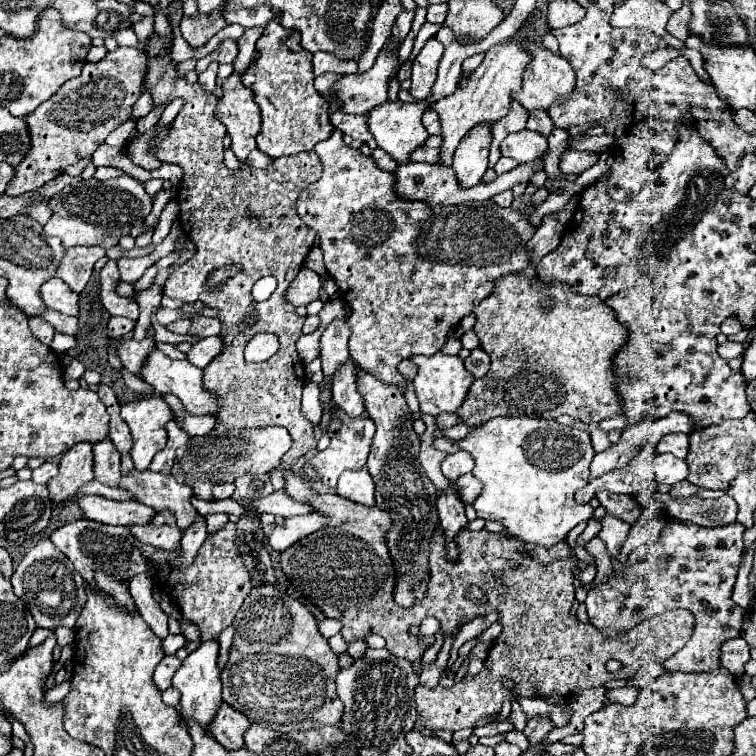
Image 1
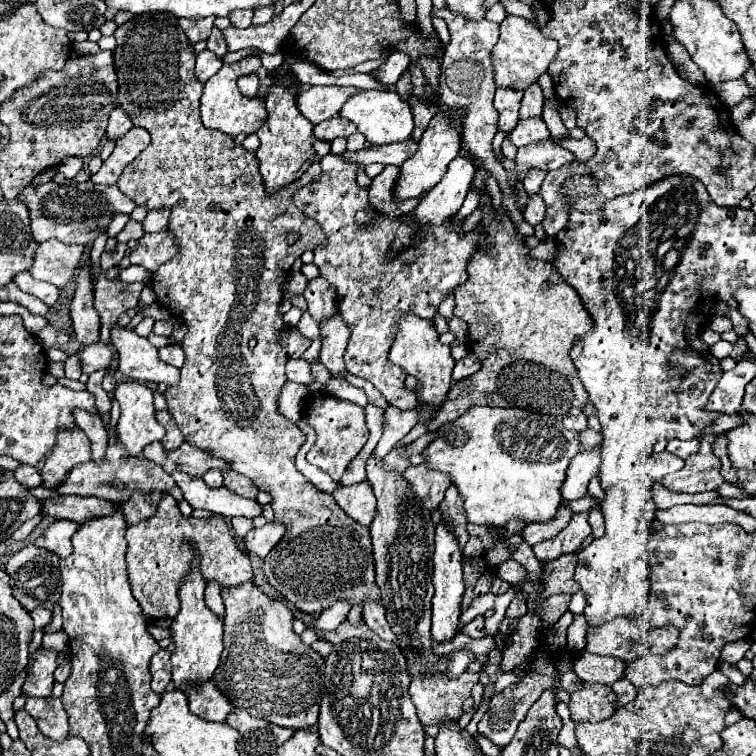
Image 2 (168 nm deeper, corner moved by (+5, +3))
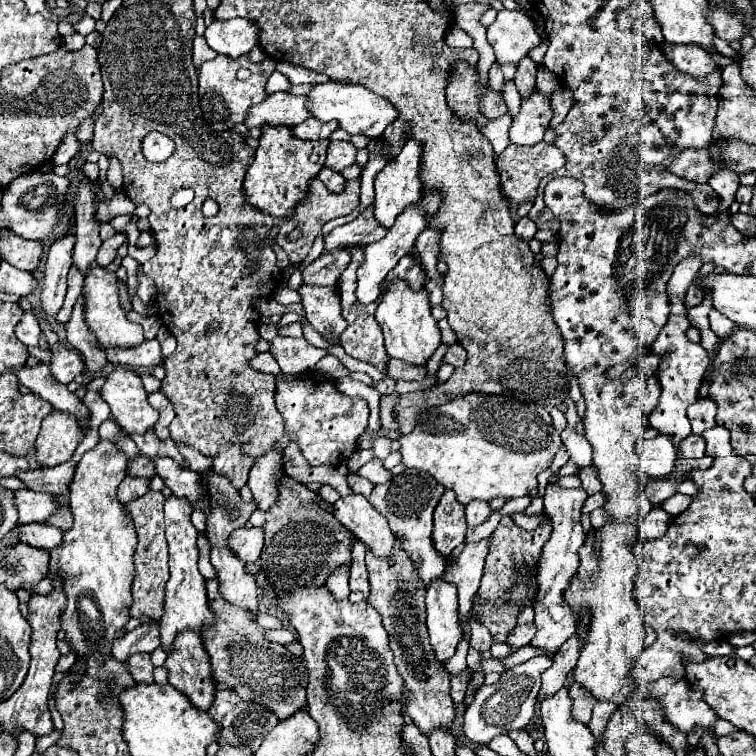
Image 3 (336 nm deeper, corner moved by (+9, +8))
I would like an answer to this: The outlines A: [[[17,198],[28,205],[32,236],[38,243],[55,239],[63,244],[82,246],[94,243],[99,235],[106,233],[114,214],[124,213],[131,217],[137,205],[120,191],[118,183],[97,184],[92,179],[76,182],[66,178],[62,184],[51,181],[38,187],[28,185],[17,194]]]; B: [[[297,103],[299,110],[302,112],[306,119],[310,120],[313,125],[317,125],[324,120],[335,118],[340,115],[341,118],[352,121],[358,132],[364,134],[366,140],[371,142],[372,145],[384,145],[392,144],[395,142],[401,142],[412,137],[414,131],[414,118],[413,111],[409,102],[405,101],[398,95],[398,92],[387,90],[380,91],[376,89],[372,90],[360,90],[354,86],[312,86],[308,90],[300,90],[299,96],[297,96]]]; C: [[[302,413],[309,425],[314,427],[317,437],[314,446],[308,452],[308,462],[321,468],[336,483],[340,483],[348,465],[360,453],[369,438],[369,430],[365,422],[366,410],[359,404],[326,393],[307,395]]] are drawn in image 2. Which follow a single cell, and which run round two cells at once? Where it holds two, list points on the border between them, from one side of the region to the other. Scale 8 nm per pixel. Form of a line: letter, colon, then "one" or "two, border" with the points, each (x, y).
A: one
B: two, border (361, 91), (352, 95), (341, 106), (339, 114)
C: one

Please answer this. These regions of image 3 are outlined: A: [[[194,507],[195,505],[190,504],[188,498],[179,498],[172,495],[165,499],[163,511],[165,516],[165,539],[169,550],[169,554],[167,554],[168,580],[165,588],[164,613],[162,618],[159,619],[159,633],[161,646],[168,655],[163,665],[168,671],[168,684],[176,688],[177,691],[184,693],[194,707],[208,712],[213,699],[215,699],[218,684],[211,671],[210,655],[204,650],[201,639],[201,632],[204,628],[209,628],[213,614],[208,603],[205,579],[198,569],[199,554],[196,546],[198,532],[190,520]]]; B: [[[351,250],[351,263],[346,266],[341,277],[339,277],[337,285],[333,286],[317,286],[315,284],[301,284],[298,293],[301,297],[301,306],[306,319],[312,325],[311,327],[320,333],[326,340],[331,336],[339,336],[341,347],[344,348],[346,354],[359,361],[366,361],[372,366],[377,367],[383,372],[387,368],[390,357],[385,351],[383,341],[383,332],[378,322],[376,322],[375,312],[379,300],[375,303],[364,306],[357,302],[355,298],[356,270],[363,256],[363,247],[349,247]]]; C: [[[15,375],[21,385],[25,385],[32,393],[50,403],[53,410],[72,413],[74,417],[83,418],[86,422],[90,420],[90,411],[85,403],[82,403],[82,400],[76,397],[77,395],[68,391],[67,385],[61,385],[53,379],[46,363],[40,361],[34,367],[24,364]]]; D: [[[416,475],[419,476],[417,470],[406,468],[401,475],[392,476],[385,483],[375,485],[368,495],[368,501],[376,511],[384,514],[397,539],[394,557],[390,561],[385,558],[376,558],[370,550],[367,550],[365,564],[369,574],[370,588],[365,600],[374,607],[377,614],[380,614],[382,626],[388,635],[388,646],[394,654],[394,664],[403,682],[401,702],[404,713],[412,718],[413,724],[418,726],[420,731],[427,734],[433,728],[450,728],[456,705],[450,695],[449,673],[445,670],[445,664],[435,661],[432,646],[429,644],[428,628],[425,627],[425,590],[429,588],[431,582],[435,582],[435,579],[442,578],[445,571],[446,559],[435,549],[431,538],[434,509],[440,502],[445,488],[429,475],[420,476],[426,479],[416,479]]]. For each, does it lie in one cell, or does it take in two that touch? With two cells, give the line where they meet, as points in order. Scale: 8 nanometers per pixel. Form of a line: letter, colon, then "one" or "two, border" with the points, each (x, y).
A: two, border (200, 632), (189, 629), (181, 631), (171, 643), (168, 652)
B: two, border (337, 285), (340, 297), (340, 314), (346, 323), (345, 328), (339, 335)
C: one
D: two, border (397, 538), (400, 540), (400, 549), (416, 567), (416, 575), (425, 589)

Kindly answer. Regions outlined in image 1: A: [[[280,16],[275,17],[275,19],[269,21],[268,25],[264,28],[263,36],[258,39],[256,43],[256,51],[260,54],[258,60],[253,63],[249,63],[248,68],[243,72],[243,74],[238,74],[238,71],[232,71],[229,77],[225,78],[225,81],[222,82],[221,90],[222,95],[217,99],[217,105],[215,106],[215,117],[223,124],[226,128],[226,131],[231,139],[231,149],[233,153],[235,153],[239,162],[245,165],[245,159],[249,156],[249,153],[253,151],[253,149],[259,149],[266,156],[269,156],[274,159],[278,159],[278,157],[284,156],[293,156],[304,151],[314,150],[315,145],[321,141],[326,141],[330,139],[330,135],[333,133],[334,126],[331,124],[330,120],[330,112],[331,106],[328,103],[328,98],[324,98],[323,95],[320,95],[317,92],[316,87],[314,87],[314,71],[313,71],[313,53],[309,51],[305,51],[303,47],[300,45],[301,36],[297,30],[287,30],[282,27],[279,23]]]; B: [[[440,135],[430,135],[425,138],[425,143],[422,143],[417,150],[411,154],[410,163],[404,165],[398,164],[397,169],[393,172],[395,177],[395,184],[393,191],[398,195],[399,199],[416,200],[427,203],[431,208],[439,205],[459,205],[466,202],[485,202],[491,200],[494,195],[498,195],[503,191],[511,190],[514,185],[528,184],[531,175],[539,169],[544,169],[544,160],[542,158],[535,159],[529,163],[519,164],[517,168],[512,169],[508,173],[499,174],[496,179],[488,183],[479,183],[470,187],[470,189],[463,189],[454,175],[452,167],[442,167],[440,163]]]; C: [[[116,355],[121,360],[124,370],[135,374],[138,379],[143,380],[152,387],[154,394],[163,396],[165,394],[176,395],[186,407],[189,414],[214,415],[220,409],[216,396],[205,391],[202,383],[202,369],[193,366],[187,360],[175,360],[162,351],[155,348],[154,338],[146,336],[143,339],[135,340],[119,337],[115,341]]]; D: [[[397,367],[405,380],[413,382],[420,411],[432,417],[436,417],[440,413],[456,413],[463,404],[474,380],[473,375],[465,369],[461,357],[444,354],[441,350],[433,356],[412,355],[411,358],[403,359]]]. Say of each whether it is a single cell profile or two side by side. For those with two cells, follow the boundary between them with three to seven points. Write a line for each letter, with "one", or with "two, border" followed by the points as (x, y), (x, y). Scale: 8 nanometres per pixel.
A: two, border (242, 74), (240, 82), (252, 93), (260, 111), (259, 131), (255, 138), (258, 147)
B: two, border (410, 162), (420, 161), (437, 164)
C: two, border (155, 348), (142, 362), (141, 369), (135, 375)
D: two, border (410, 358), (417, 369), (412, 381)

